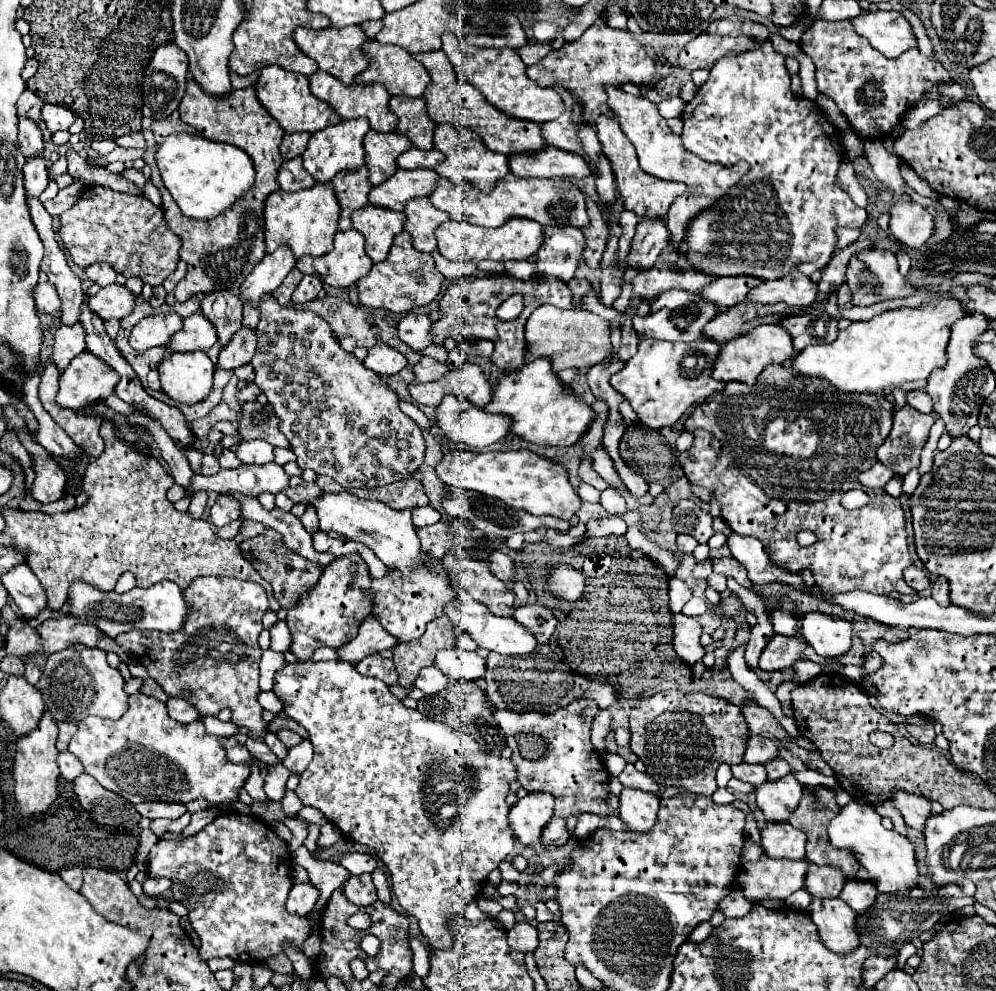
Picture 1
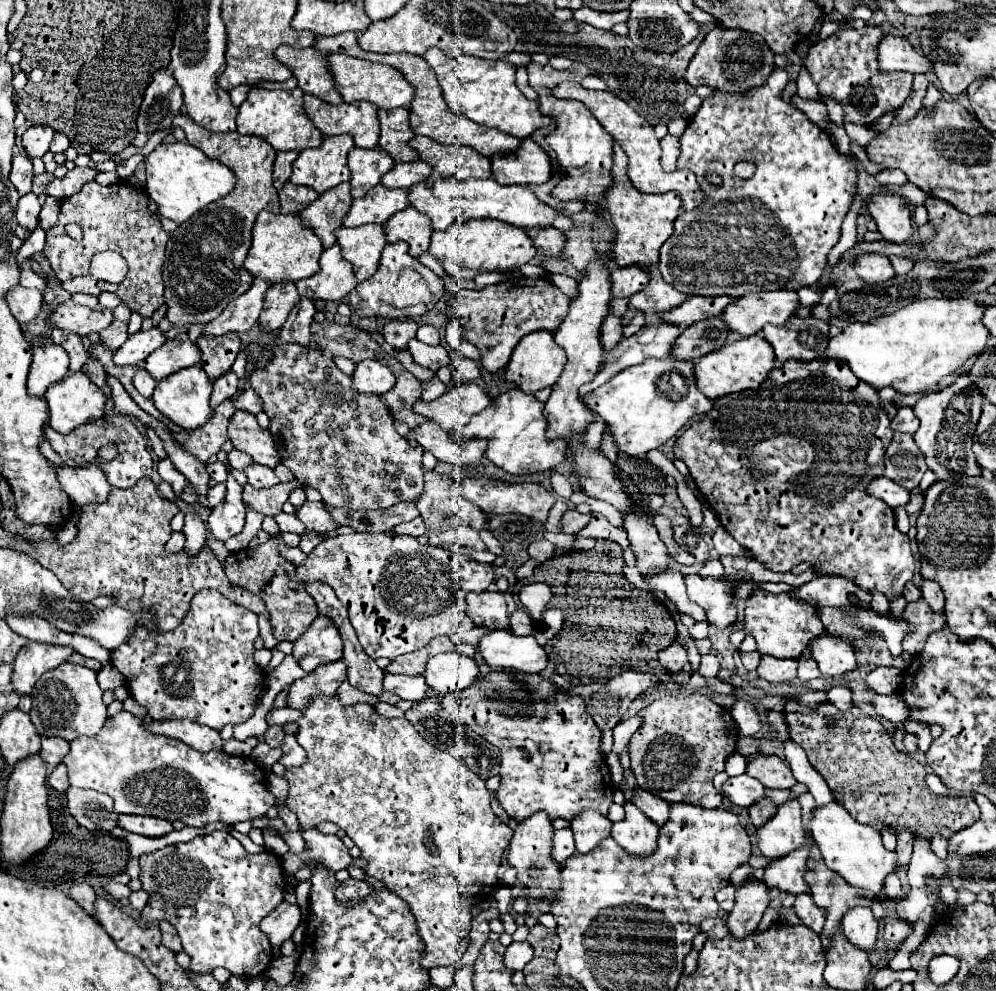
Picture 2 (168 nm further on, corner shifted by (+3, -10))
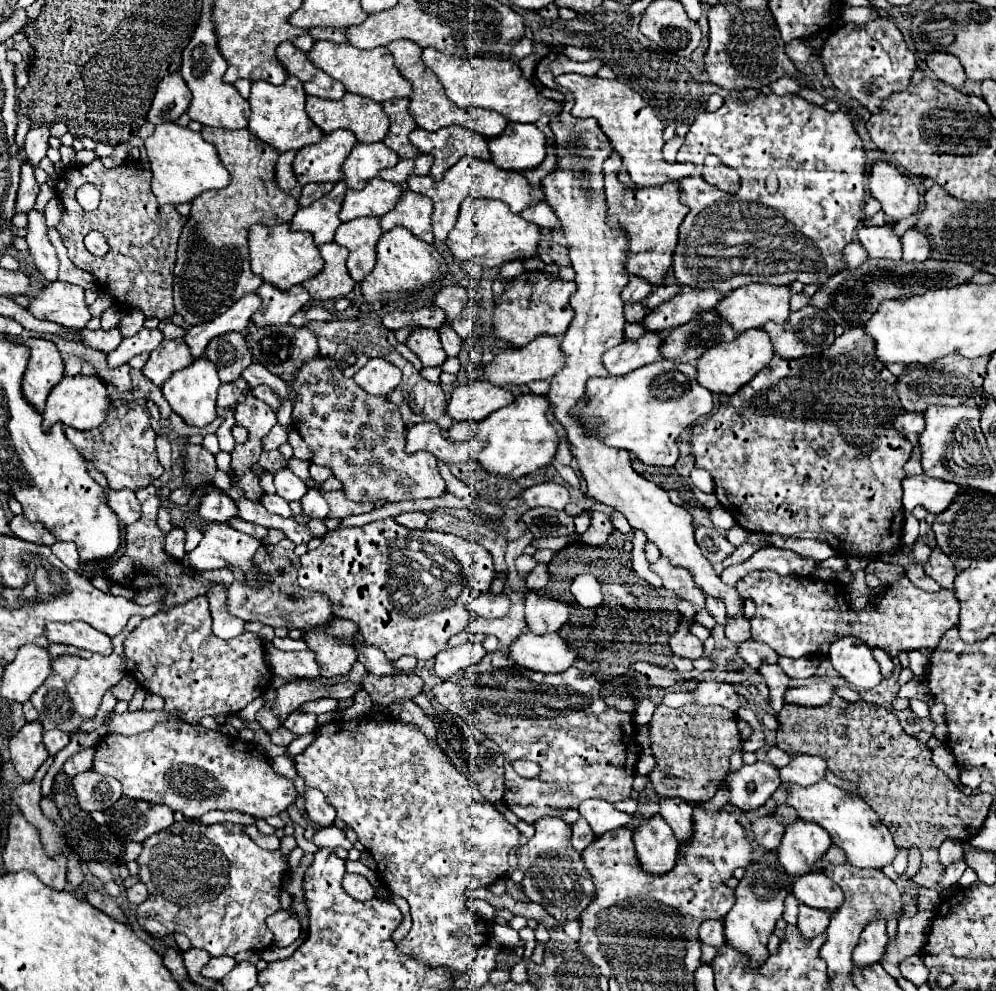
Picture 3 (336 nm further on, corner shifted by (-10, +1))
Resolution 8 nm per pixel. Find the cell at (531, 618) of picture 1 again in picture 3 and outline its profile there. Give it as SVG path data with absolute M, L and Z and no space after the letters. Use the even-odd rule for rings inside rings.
M530 589L524 593L524 601L526 601L528 629L536 635L560 631L560 627L568 621L568 615L572 611L572 605L548 597L540 597Z

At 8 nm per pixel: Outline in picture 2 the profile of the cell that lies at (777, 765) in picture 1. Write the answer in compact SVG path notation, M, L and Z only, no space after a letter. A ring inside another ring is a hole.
M761 798L759 802L755 802L755 806L751 806L749 808L749 824L751 826L761 826L761 824L765 824L773 814L777 812L777 804L771 800L771 798Z

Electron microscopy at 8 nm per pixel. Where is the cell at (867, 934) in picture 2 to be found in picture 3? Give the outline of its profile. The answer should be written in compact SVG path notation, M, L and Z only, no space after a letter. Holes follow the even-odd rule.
M872 921L864 927L860 941L852 953L854 967L870 967L872 963L880 963L886 953L888 935L884 921Z

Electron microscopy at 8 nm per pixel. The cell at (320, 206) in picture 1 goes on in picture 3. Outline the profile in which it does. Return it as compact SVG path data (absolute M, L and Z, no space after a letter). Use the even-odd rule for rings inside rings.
M276 225L276 227L252 227L252 233L248 231L248 249L250 249L250 267L252 273L260 275L266 283L274 285L280 291L288 291L294 285L304 283L306 279L312 279L318 275L324 267L324 261L318 253L318 247L314 245L314 239L310 233L296 233L288 231L290 225Z

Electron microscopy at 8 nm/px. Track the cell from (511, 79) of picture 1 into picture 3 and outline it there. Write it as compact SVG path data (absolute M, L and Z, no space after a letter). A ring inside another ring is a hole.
M428 47L422 51L422 63L434 71L434 75L440 79L444 87L446 97L458 107L492 109L514 123L536 123L542 115L558 115L562 111L560 103L550 101L536 91L536 87L520 73L520 67L514 61L484 59L484 57L460 59Z

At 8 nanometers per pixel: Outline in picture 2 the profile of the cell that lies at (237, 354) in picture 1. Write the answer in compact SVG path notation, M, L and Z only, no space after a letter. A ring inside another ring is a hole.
M229 370L227 374L223 374L223 378L217 378L213 382L213 392L211 392L211 408L215 408L219 402L223 402L225 398L233 398L233 394L237 392L237 374L233 370Z

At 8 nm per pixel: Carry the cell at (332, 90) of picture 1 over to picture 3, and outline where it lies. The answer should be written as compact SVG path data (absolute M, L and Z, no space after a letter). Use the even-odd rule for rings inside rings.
M346 93L340 101L306 97L306 113L316 123L316 127L320 127L322 133L332 133L336 129L348 129L356 135L356 139L360 143L382 141L388 127L390 127L390 119L384 115L380 103L376 103L372 99L366 99L366 97L360 97L360 95L354 95L354 93Z

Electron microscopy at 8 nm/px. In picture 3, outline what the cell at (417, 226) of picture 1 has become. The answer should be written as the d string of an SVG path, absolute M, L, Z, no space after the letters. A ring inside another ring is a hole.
M406 191L398 199L396 207L388 211L384 217L380 217L380 227L382 231L388 231L396 225L402 225L418 239L432 243L434 235L430 217L432 217L432 201L428 201L428 197L424 195L414 195L412 191Z

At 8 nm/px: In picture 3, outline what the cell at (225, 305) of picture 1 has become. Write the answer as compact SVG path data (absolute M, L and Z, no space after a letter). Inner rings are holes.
M228 333L212 339L206 347L206 357L216 363L218 377L222 383L236 381L240 373L252 363L246 339L242 333Z

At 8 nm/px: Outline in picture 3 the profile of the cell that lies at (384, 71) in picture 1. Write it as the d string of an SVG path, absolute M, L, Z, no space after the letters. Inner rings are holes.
M316 41L312 49L308 51L308 59L312 65L322 69L332 79L338 79L346 91L356 93L360 97L368 97L376 103L396 99L396 97L410 97L412 87L410 83L398 73L394 59L386 47L376 47L362 51L358 47L352 47L350 43L330 43L330 41Z

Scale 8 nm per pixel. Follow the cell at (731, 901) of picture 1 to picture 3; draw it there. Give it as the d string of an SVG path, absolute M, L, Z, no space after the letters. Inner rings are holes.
M704 921L700 925L700 941L702 945L712 945L712 947L722 947L724 945L724 925L722 921Z

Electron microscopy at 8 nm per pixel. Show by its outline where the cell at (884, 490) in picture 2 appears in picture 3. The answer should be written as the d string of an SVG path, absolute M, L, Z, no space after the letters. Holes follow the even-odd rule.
M928 475L908 477L902 481L904 485L904 511L910 513L916 505L922 505L930 515L938 515L946 511L956 495L964 491L954 483L946 483L940 479L932 479Z

